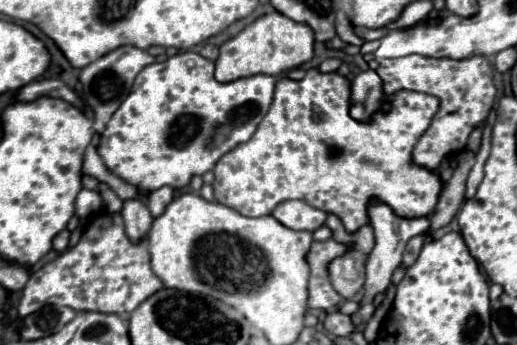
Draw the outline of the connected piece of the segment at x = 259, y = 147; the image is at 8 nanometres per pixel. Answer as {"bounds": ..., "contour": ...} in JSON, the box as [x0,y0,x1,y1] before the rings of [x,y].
{"bounds":[212,69,444,233],"contour":[[[308,69],[300,81],[288,77],[278,79],[272,105],[260,121],[252,139],[238,145],[216,163],[216,179],[212,185],[214,199],[246,217],[270,215],[278,203],[300,199],[324,213],[334,213],[348,233],[356,233],[360,227],[370,225],[368,207],[372,201],[388,205],[394,215],[404,219],[430,215],[438,203],[444,181],[436,171],[416,165],[412,161],[412,149],[430,127],[440,101],[434,95],[416,91],[398,91],[394,95],[384,95],[382,101],[388,103],[390,109],[378,109],[372,113],[370,123],[360,123],[350,117],[350,81],[346,77],[338,73],[320,73],[318,69]]]}

